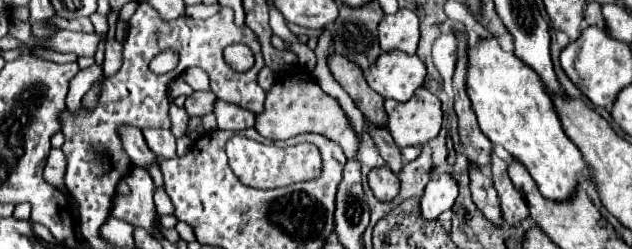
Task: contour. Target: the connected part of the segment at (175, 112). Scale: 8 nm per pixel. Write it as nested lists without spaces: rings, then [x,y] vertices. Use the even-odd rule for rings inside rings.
[[[171,105],[169,117],[171,117],[171,123],[173,123],[173,127],[171,127],[171,133],[173,133],[175,137],[181,137],[181,135],[185,135],[185,127],[187,127],[187,119],[189,119],[187,111],[185,111],[183,107]]]

